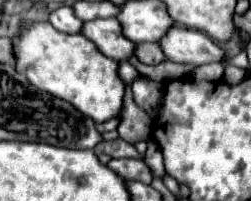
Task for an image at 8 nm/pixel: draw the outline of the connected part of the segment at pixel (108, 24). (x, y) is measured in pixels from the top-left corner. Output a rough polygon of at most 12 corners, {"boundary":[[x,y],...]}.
{"boundary":[[117,19],[83,23],[83,37],[103,55],[125,61],[133,43]]}

